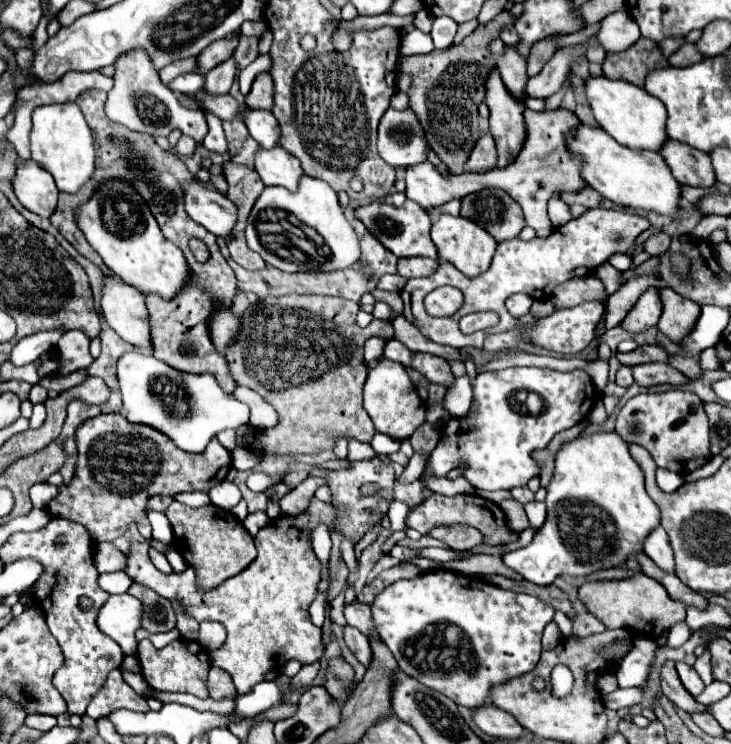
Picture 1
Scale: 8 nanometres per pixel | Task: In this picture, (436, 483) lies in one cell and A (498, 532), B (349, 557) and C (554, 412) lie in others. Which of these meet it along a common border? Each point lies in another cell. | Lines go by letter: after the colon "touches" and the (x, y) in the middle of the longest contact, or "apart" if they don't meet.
A: touches (453, 495)
B: apart
C: touches (435, 474)

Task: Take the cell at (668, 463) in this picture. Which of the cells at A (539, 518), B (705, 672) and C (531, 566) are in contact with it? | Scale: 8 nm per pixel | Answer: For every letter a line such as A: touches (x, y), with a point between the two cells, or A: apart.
A: apart
B: apart
C: touches (621, 437)

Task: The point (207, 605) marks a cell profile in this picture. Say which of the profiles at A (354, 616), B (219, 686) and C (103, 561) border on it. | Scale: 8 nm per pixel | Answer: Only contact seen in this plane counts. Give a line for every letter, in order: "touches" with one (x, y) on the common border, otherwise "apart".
A: apart
B: touches (229, 675)
C: touches (125, 562)

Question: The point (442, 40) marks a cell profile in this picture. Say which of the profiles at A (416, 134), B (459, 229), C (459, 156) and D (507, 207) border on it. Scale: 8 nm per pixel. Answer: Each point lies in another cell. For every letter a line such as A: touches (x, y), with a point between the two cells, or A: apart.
A: apart
B: apart
C: touches (444, 47)
D: apart

